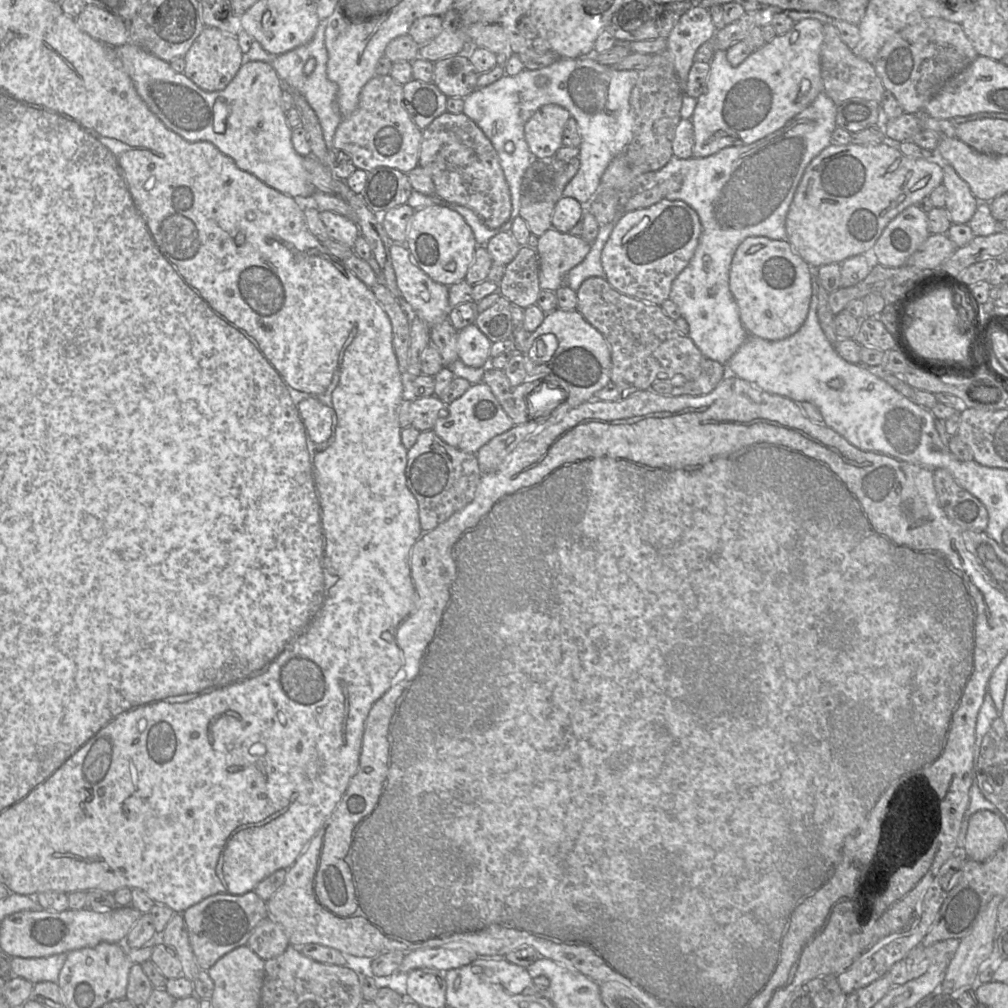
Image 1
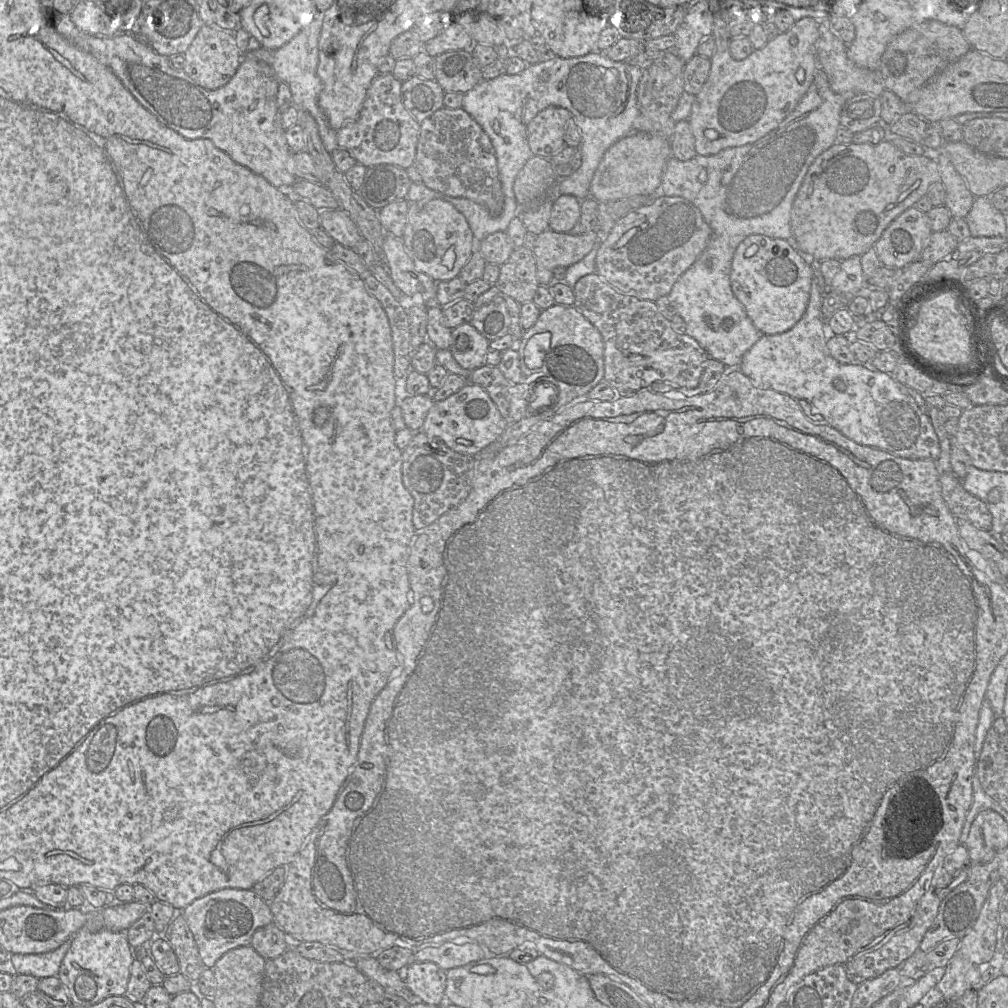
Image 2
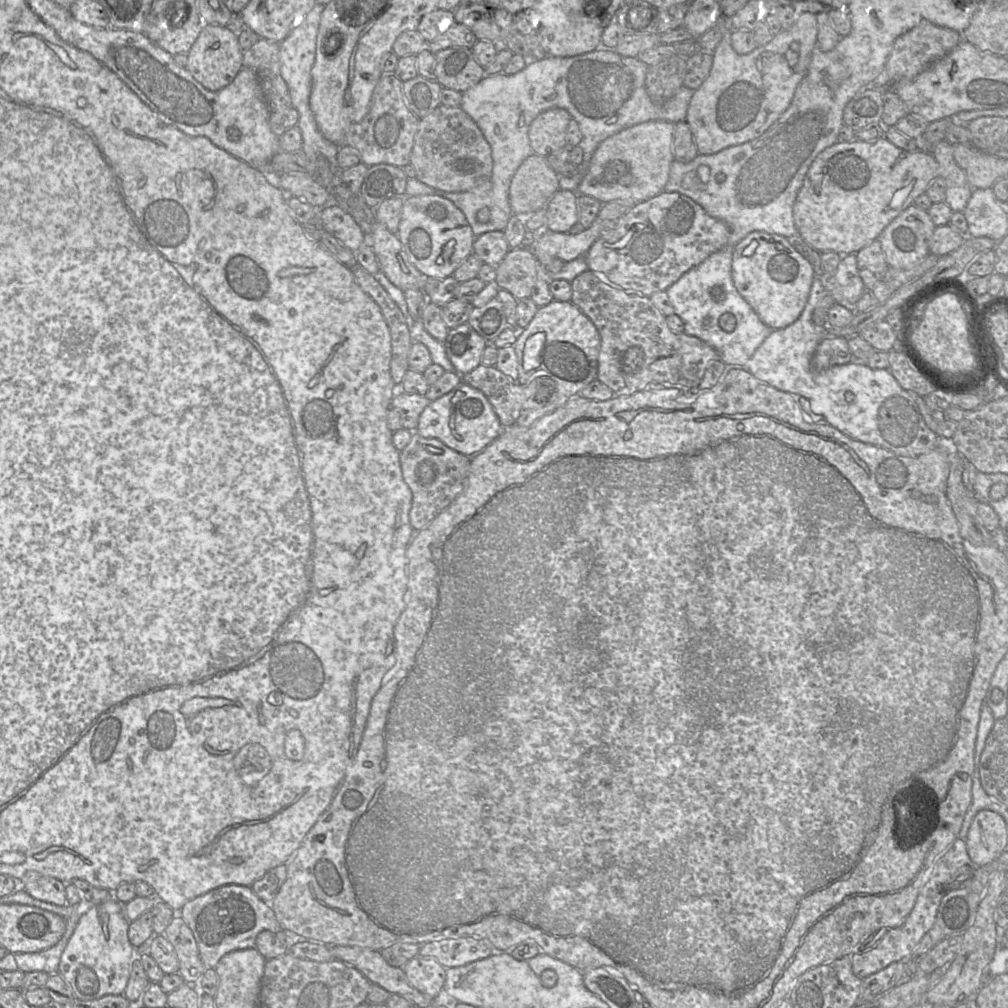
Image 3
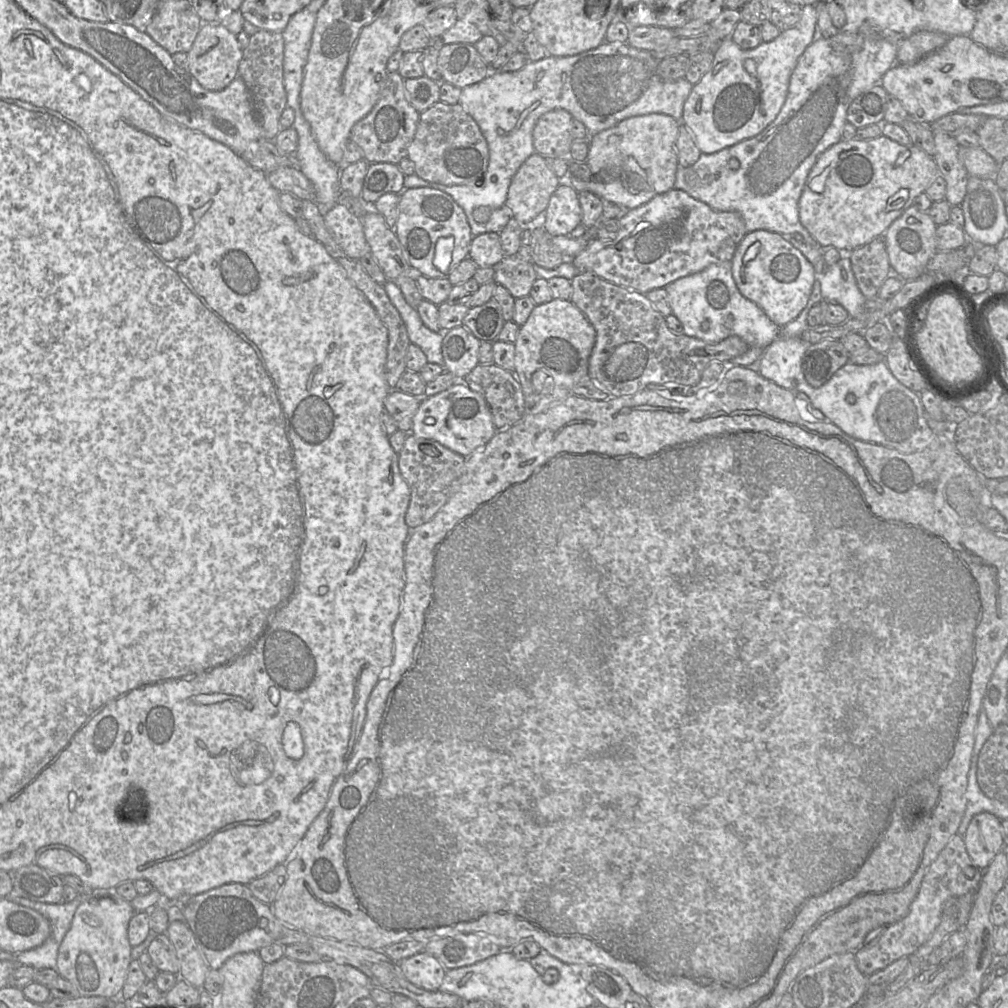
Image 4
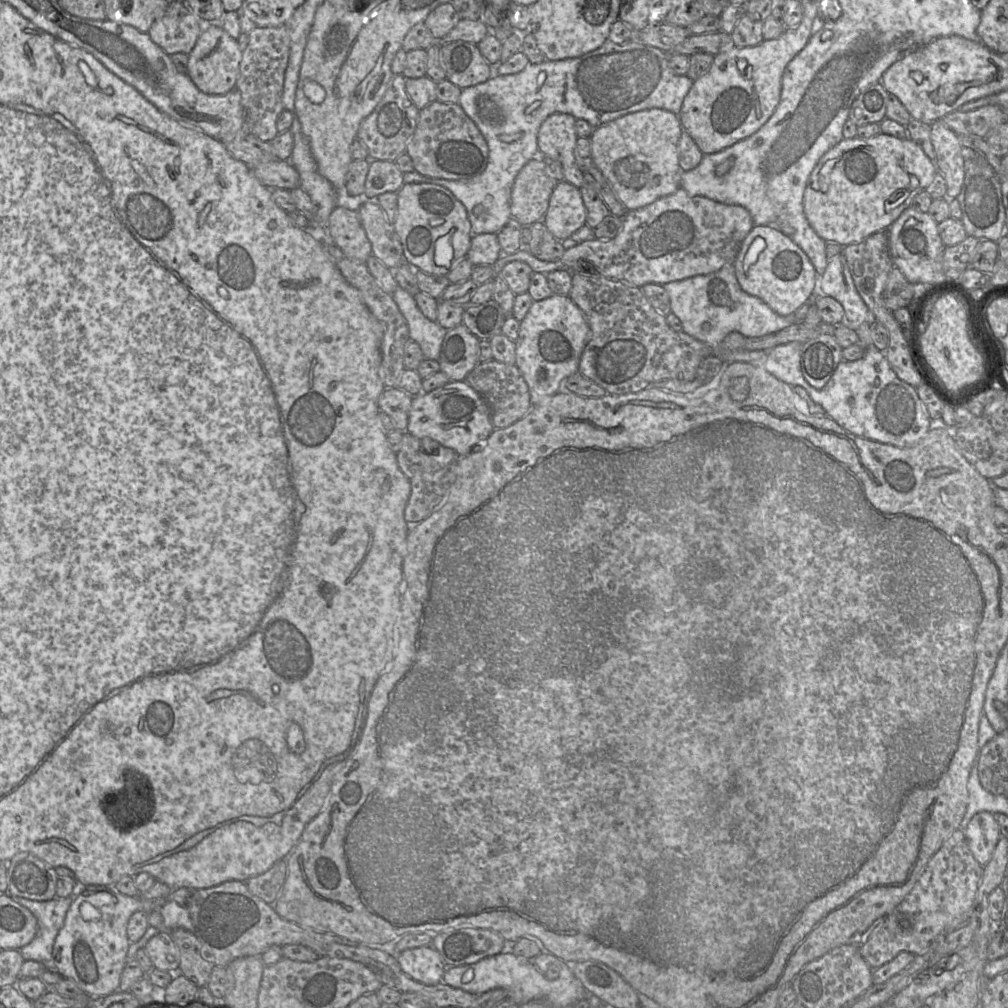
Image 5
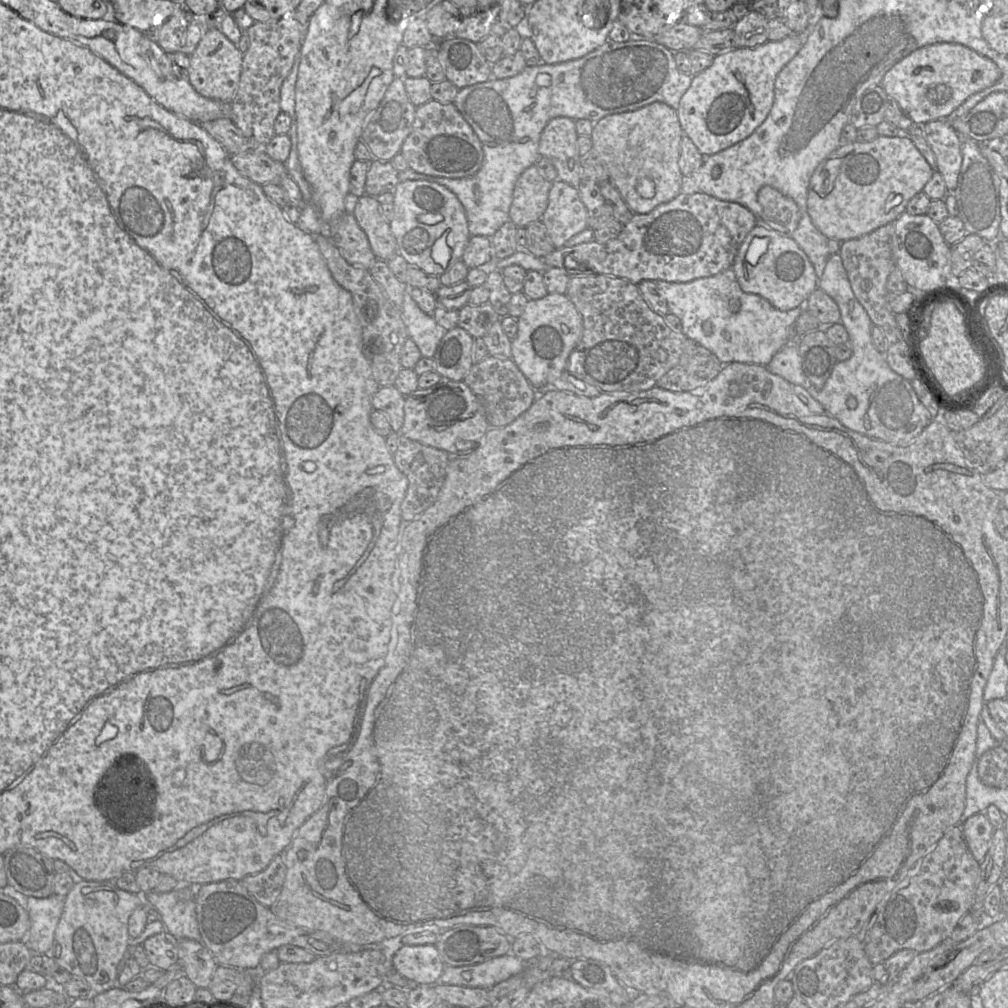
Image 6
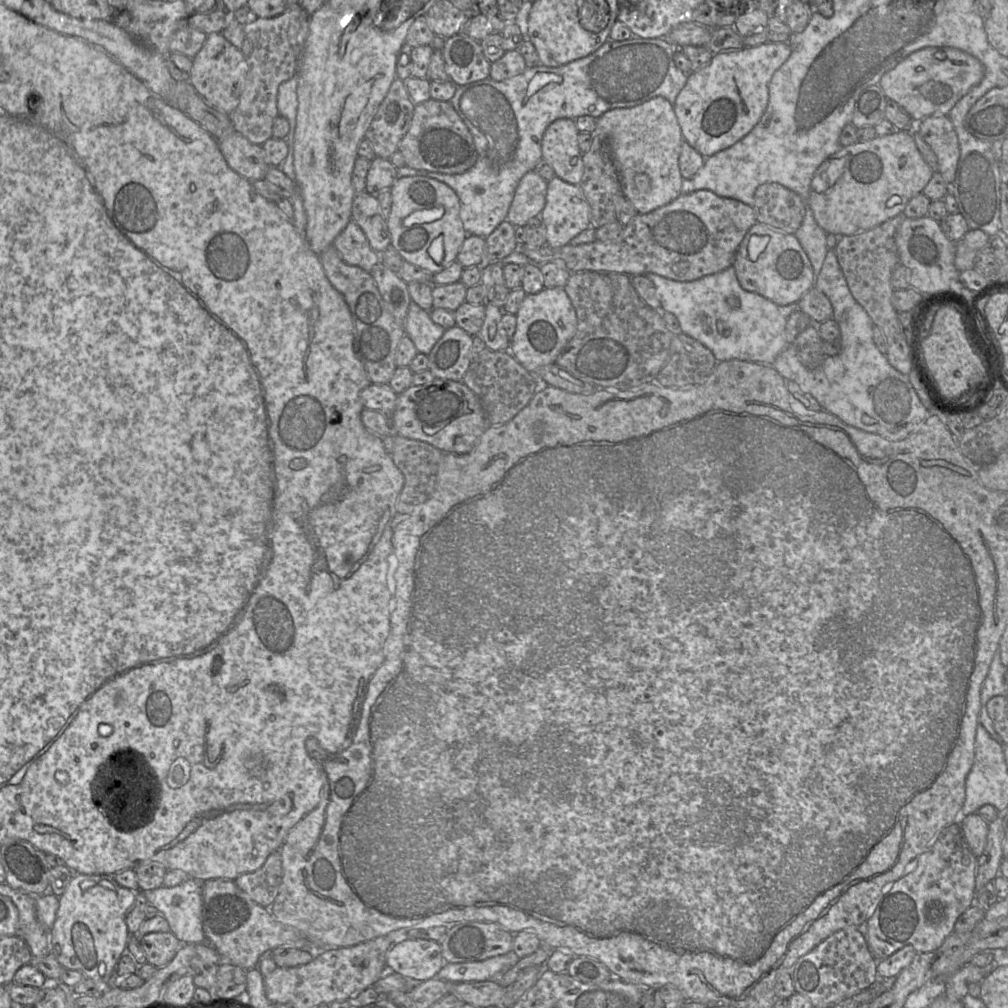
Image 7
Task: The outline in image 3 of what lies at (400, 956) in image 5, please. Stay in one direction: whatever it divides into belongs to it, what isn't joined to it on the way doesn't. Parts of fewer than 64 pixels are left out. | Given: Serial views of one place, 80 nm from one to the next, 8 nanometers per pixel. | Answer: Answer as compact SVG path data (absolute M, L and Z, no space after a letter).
M417 955L402 968L407 980L415 989L435 1001L442 1000L446 968L435 958Z

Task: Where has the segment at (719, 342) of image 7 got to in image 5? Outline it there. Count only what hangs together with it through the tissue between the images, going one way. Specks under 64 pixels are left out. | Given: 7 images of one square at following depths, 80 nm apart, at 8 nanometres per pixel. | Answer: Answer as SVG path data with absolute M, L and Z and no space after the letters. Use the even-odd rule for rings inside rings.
M726 265L717 272L707 275L697 275L683 280L677 280L662 285L668 294L671 313L675 314L682 323L683 332L693 338L708 345L714 351L715 356L719 356L724 363L729 362L748 362L761 363L768 351L727 351L722 348L722 341L731 332L738 332L745 337L763 337L783 330L786 327L796 323L796 315L782 316L773 311L764 301L758 297L752 296L742 290L736 278L733 265ZM708 321L711 324L711 330L704 332L702 323Z

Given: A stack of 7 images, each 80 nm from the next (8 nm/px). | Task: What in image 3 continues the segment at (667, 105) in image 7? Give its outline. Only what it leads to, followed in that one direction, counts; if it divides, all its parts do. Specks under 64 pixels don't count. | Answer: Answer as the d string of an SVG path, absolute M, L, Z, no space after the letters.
M647 121L606 138L596 148L577 193L608 202L640 203L662 191L674 161L673 139L675 124L666 121Z

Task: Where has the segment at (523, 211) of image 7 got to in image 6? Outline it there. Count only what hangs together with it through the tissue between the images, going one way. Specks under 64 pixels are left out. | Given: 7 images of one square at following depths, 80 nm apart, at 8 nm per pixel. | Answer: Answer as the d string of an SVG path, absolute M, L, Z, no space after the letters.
M536 164L520 175L509 211L510 220L517 227L526 227L536 220L541 220L548 206L551 185L552 182L543 176Z

